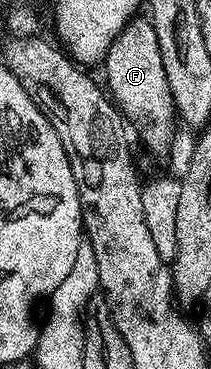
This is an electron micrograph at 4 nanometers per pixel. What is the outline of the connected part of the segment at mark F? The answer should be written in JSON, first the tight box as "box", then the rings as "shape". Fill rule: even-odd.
{"box":[103,17,175,155],"shape":[[[148,17],[130,19],[127,26],[119,33],[119,37],[115,37],[111,49],[105,55],[104,67],[103,83],[117,110],[132,122],[133,119],[137,122],[143,146],[150,147],[157,155],[163,154],[173,143],[175,112],[153,20]]]}

